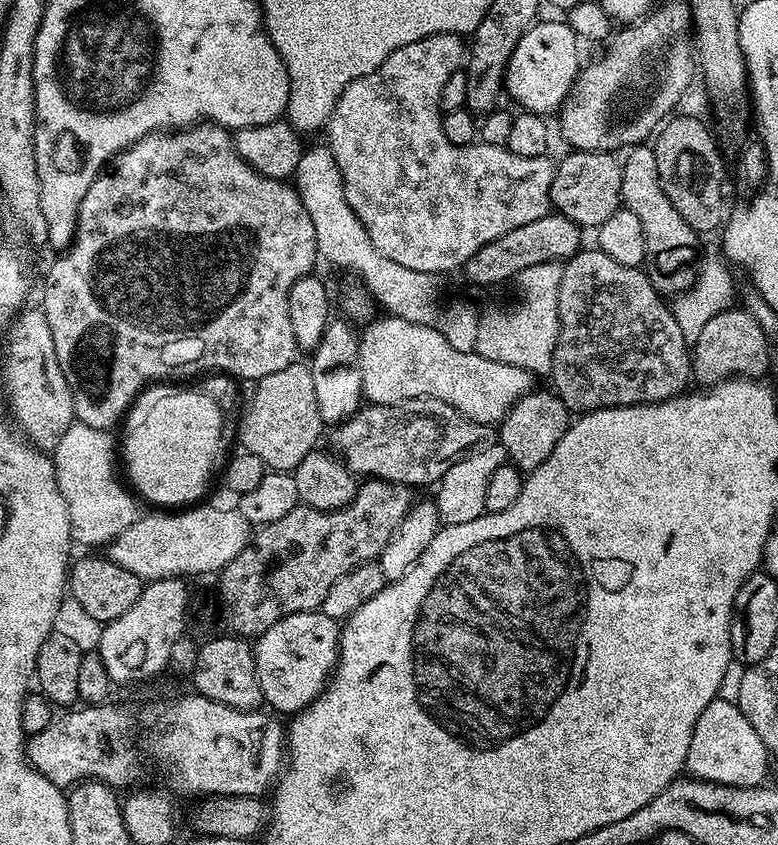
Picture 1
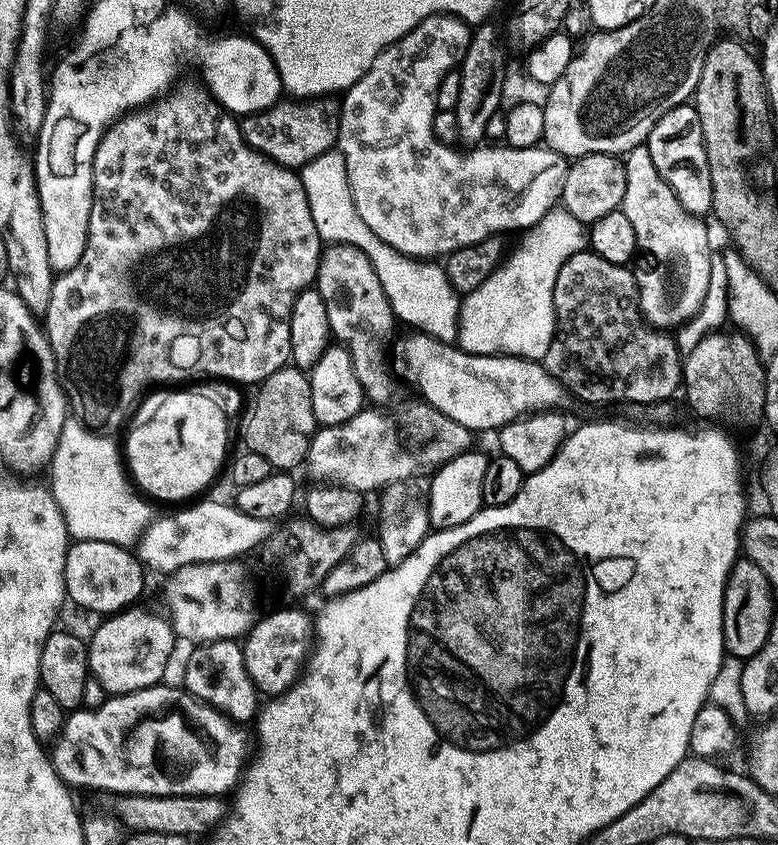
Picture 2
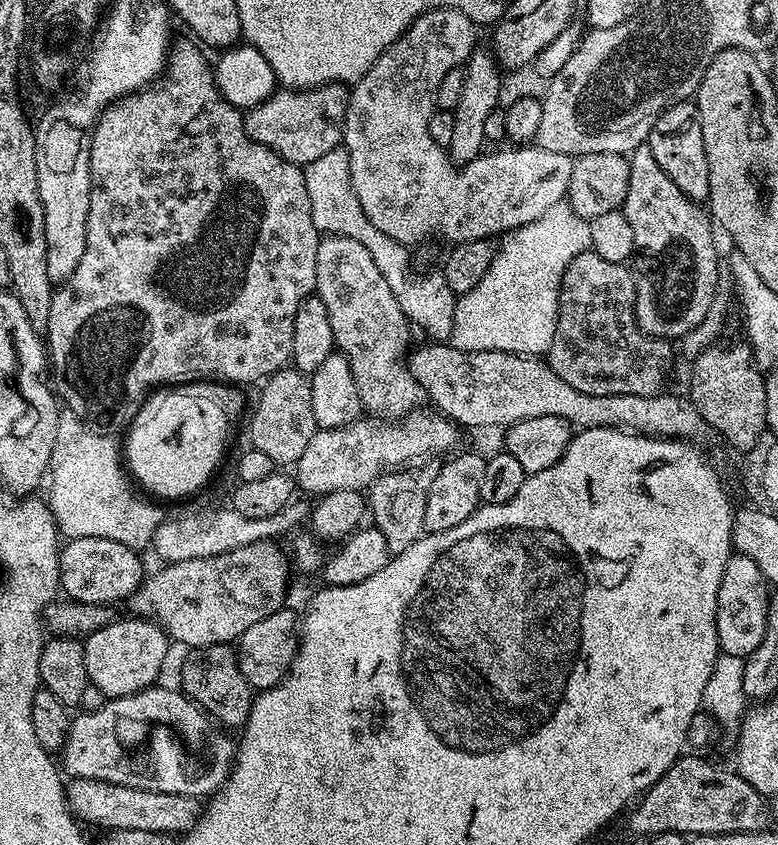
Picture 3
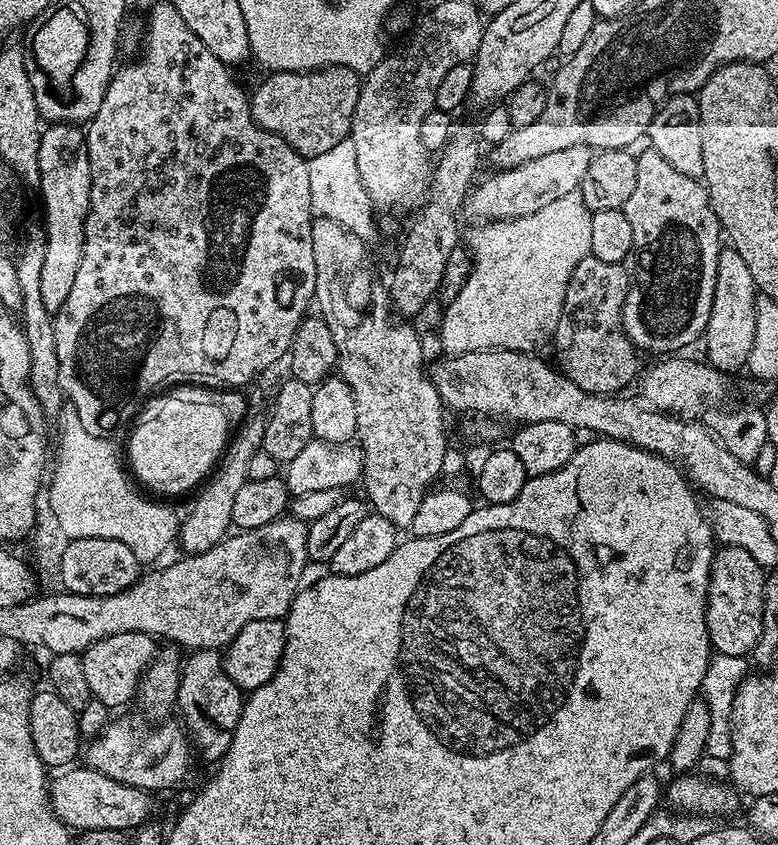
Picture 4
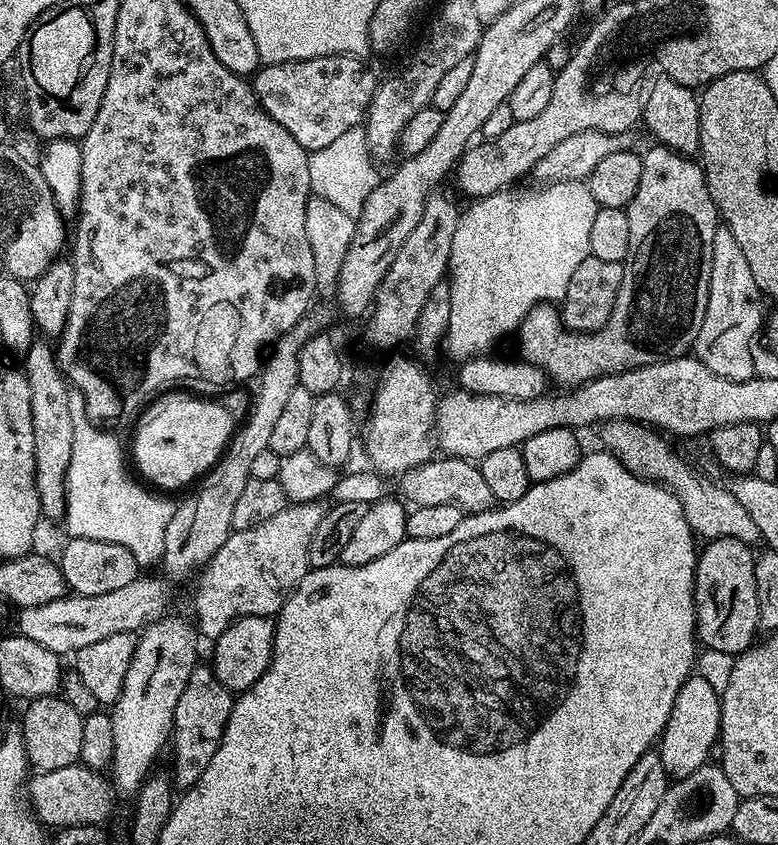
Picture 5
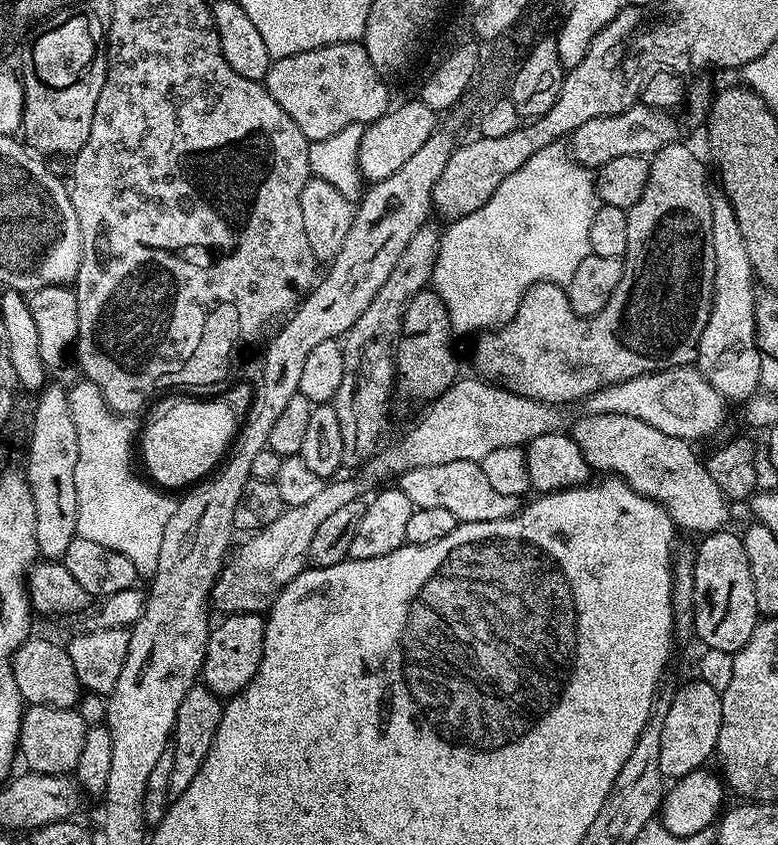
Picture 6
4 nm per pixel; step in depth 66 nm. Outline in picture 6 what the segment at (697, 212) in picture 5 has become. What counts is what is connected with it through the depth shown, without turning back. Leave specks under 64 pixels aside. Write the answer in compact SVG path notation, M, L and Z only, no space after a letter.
M677 142L662 146L658 151L651 153L650 178L646 178L646 190L642 190L642 198L638 198L638 202L634 202L634 206L627 209L626 254L622 257L624 261L622 282L618 282L618 286L614 286L614 294L610 294L610 302L606 302L606 306L602 306L602 310L598 310L598 314L594 314L593 316L579 316L578 314L574 314L574 310L570 306L567 291L561 285L551 284L543 280L525 294L516 313L508 322L501 324L499 328L481 331L475 337L475 340L477 340L476 345L472 348L472 360L476 363L477 370L480 371L477 373L483 379L509 388L510 391L517 392L520 396L541 400L547 404L572 406L575 400L576 403L582 402L585 397L611 384L626 382L630 378L638 378L642 374L650 374L663 368L682 368L691 365L695 361L696 347L712 309L712 261L708 246L711 197L712 192L710 191L710 187L708 188L708 172L704 169L703 162L696 157L694 149L687 148L684 142Z

